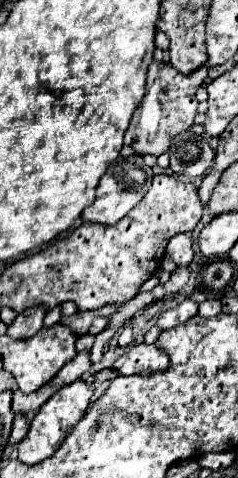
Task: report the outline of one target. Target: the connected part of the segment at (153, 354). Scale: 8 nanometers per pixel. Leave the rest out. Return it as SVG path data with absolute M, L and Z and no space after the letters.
M131 345L113 365L121 375L151 375L169 367L169 355L155 345Z

